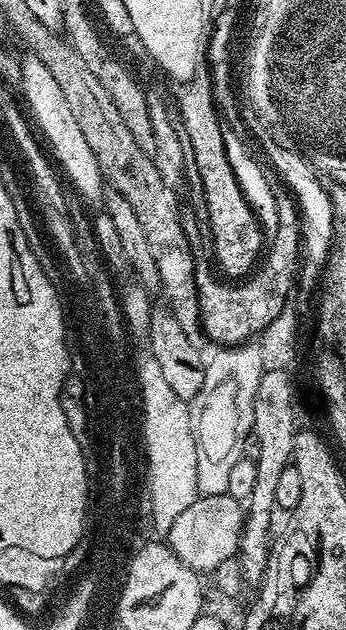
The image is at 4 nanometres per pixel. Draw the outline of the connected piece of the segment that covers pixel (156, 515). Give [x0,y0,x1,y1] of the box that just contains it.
[137,354,199,534]

